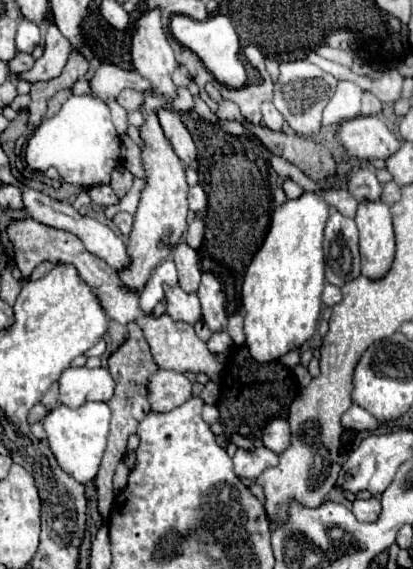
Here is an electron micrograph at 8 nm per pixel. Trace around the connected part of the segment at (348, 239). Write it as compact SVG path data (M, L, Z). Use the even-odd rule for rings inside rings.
M333 211L327 219L323 251L325 251L325 279L331 285L343 287L359 277L359 247L357 225L353 219Z

